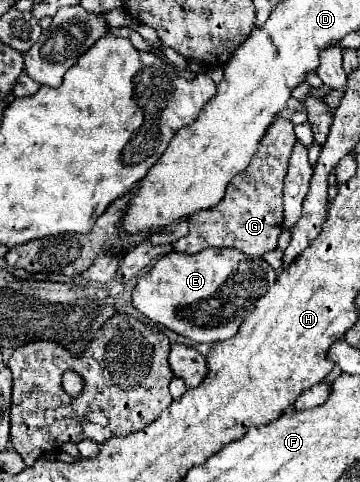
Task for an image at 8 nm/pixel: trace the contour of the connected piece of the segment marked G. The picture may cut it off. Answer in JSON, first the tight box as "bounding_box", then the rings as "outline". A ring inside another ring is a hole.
{"bounding_box":[174,119,296,257],"outline":[[[276,119],[264,139],[252,163],[236,175],[228,187],[224,199],[210,209],[202,209],[190,219],[190,233],[174,243],[176,251],[198,253],[206,247],[234,247],[246,255],[262,257],[268,251],[276,249],[280,227],[282,227],[282,181],[286,177],[288,159],[296,143],[294,123],[288,119]]]}

